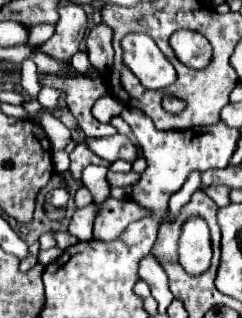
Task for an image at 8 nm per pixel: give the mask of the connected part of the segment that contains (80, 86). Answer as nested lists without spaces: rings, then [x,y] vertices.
[[[40,75],[38,77],[40,87],[54,87],[58,89],[72,115],[76,117],[80,129],[86,133],[86,137],[106,137],[106,135],[114,135],[116,129],[112,125],[104,125],[100,123],[92,113],[92,105],[96,103],[98,97],[102,97],[108,87],[104,83],[104,79],[96,77],[58,77],[58,75]]]

